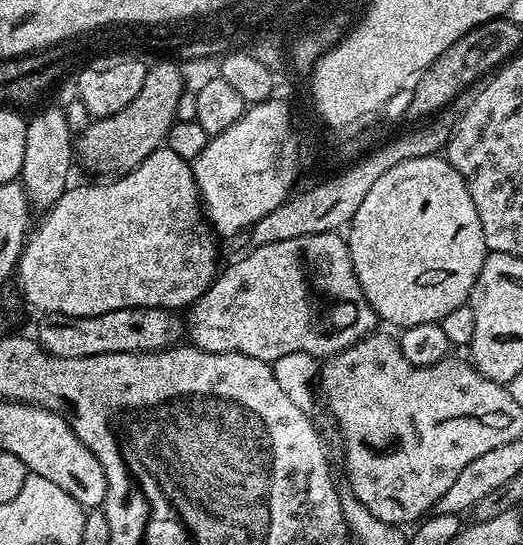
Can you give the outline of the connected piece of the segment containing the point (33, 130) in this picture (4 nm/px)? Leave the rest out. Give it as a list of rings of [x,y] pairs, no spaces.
[[[41,108],[39,111],[36,111],[41,111],[41,113],[36,113],[33,117],[29,116],[27,118],[26,155],[22,159],[22,171],[20,172],[19,180],[28,193],[29,202],[35,208],[37,205],[40,211],[47,211],[64,194],[64,190],[69,188],[70,180],[68,181],[68,176],[72,173],[72,157],[74,161],[74,134],[70,131],[70,127],[66,123],[66,115],[63,108],[43,109]]]

